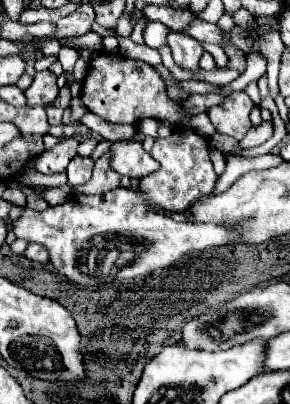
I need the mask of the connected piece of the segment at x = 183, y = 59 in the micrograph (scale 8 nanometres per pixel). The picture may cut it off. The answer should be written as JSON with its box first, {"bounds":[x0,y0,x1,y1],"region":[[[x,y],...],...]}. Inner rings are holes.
{"bounds":[167,32,203,70],"region":[[[169,32],[167,34],[167,44],[173,52],[173,60],[181,68],[199,70],[199,58],[203,54],[203,48],[197,40],[193,40],[191,36],[185,36],[183,32]]]}

